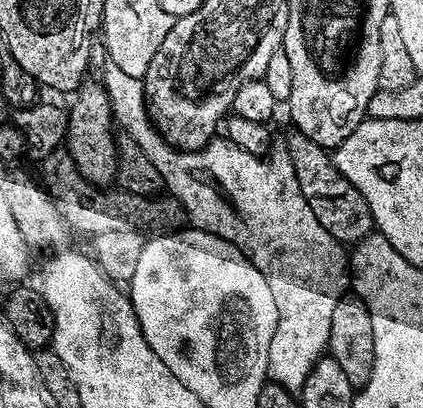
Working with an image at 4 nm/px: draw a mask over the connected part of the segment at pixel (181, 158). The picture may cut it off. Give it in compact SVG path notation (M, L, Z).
M97 41L91 47L89 68L93 72L103 72L100 83L110 99L115 124L134 139L146 153L147 159L154 163L161 175L163 188L180 202L187 220L195 228L218 235L242 250L254 263L254 267L262 271L266 283L270 283L270 292L274 294L274 303L278 307L278 327L274 327L274 335L270 339L268 376L282 387L298 391L306 383L306 375L310 375L320 358L325 356L334 307L338 307L340 300L350 289L350 257L345 246L336 241L334 235L330 235L330 231L326 231L326 227L318 223L314 211L310 211L310 201L305 199L298 187L287 148L273 148L266 159L227 139L213 139L202 149L175 149L169 141L164 140L164 136L156 129L153 118L148 115L143 80L134 75L126 75L126 71L118 71L118 65L109 59L102 41Z

